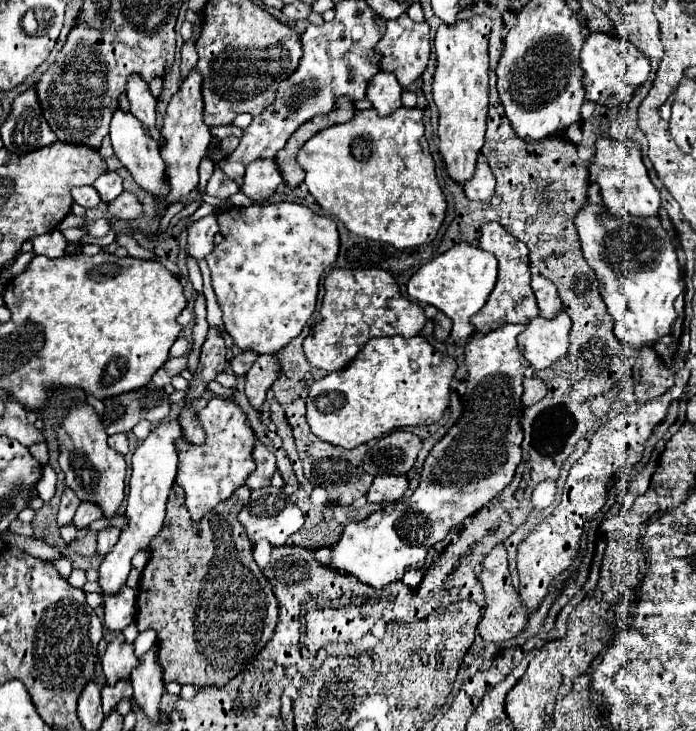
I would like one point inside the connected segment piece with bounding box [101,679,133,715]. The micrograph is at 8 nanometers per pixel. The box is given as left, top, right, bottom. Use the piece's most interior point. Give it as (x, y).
(112, 694)

